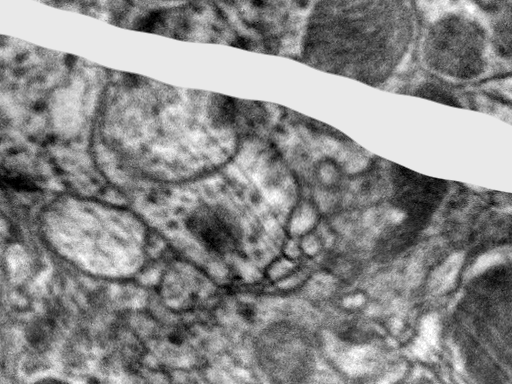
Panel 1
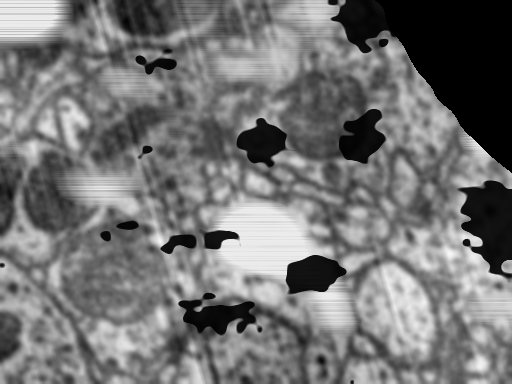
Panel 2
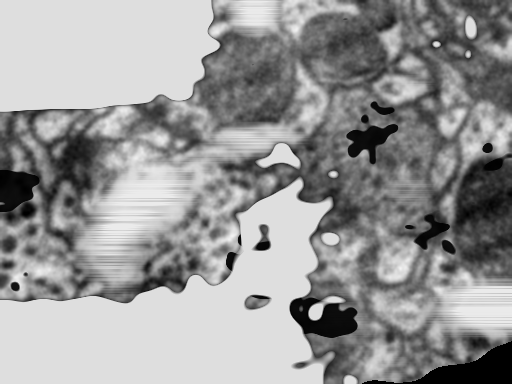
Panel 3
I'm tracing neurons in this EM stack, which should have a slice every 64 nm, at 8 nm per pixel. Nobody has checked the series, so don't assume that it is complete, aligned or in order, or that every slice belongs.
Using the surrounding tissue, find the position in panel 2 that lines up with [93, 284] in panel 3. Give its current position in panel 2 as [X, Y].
[363, 346]

